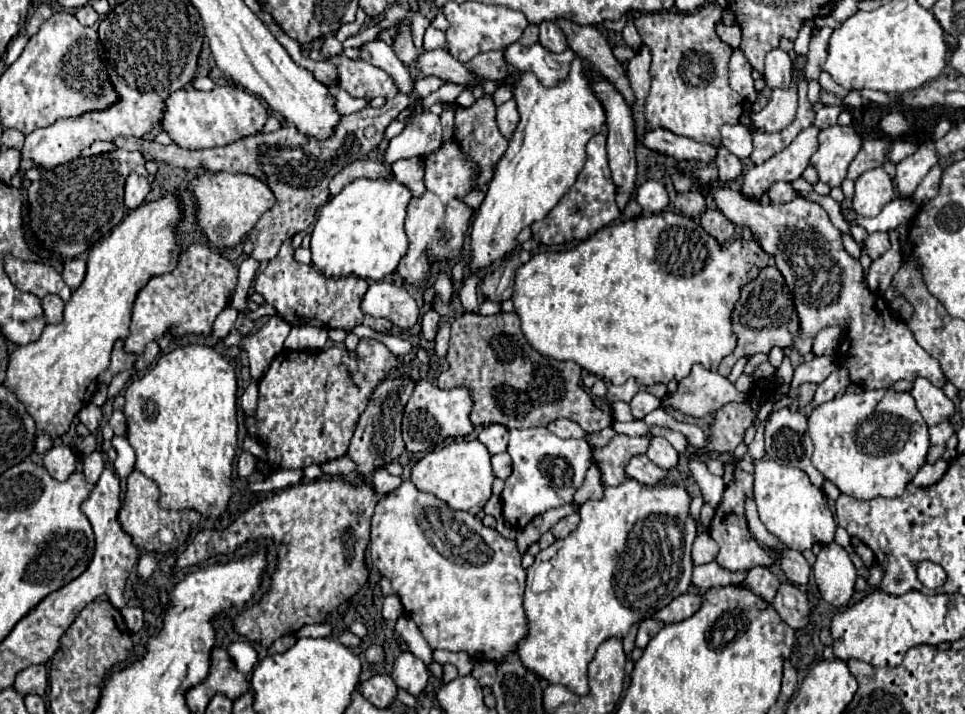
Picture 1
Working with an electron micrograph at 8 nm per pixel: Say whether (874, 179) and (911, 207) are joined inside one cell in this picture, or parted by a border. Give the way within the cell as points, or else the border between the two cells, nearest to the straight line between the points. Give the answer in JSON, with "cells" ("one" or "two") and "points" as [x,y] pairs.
{"cells":"two","points":[[849,207],[852,208],[852,211],[855,211],[855,214],[862,217],[876,217],[892,199],[895,199],[896,195]]}

